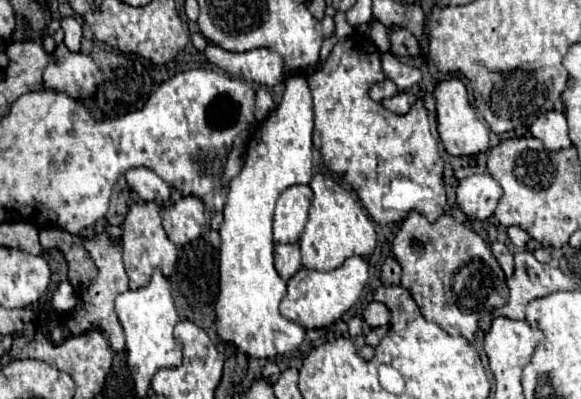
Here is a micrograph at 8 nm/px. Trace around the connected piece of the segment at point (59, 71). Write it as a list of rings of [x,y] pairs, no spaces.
[[[59,44],[55,52],[49,54],[43,80],[47,90],[81,100],[95,94],[95,86],[101,84],[103,74],[87,54],[71,52],[67,46]]]

